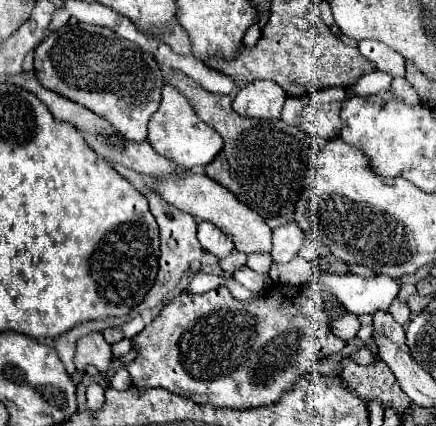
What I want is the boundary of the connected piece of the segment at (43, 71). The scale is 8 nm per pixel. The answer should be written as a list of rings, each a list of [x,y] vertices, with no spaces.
[[[66,24],[44,38],[34,50],[34,72],[44,88],[102,116],[126,140],[146,140],[148,120],[160,106],[164,76],[154,56],[136,42],[118,38],[110,28]]]

